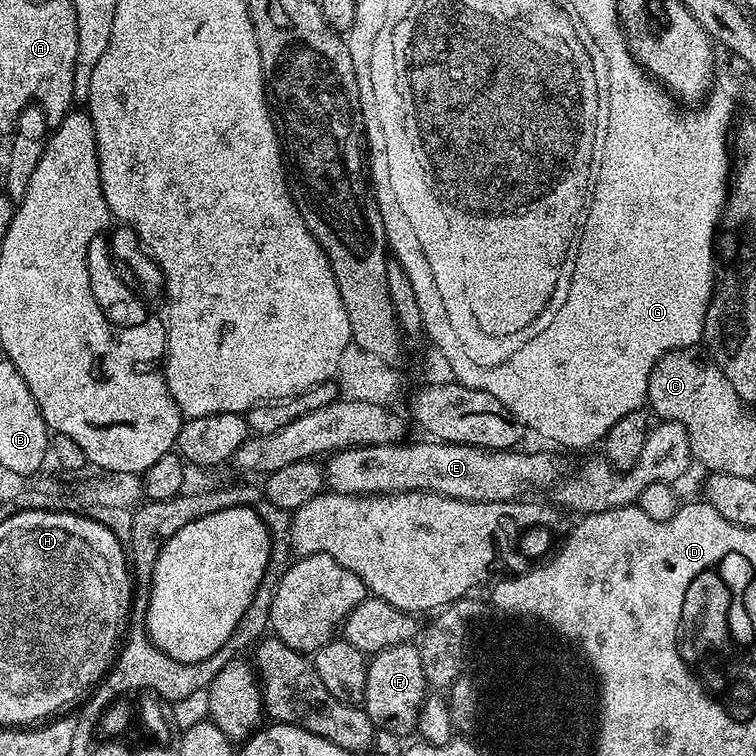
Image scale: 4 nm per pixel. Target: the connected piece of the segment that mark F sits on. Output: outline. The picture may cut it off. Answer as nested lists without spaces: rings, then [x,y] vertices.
[[[412,642],[390,646],[375,653],[368,661],[366,694],[362,707],[377,729],[388,730],[391,734],[408,738],[408,735],[416,732],[420,708],[428,691],[428,683],[422,674],[419,647]]]

